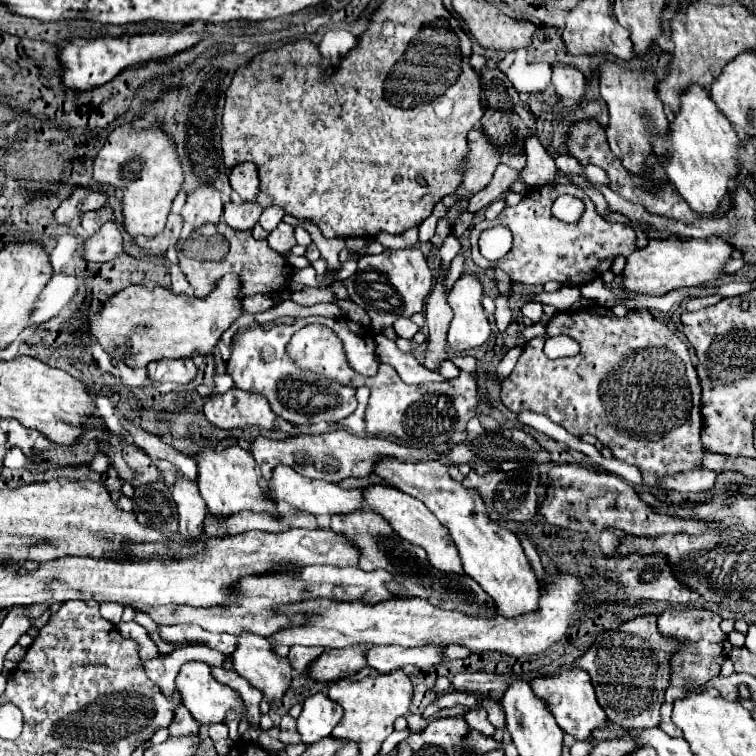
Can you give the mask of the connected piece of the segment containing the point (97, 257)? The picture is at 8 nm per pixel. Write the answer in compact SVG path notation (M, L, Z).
M108 221L102 225L100 231L96 231L90 239L86 239L84 243L84 257L86 261L110 261L114 257L118 257L124 249L124 243L122 243L122 233L116 225L116 221Z

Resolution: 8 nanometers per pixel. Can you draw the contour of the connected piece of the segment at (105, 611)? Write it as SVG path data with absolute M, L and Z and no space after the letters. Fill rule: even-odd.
M114 602L99 603L99 610L107 621L113 625L117 625L121 621L123 606Z

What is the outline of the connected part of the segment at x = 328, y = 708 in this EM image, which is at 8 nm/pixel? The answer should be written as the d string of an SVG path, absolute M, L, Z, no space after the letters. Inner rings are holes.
M326 693L310 695L298 717L298 733L302 735L302 743L312 745L322 737L328 737L340 719L342 707L336 701L332 701Z

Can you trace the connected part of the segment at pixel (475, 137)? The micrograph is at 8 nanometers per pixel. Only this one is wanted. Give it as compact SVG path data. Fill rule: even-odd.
M474 129L468 133L468 147L470 147L468 171L464 175L462 185L456 191L458 197L478 193L480 189L484 189L500 163L508 163L510 167L524 167L526 163L524 153L510 155L506 151L500 151L500 147L490 143L490 139L484 135L482 129Z

